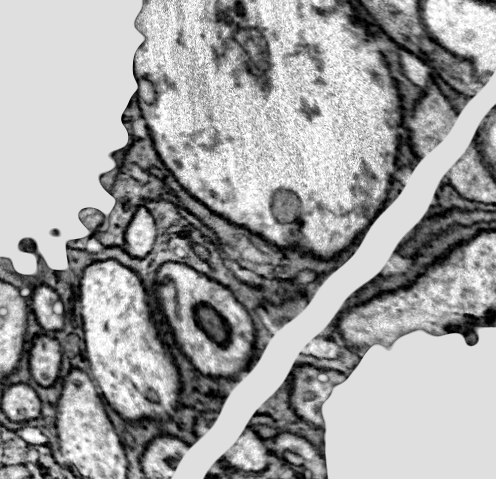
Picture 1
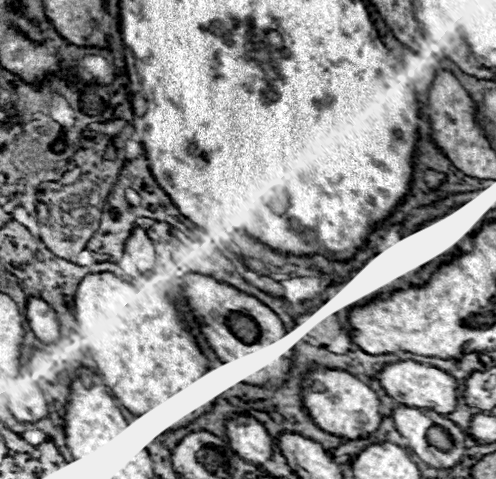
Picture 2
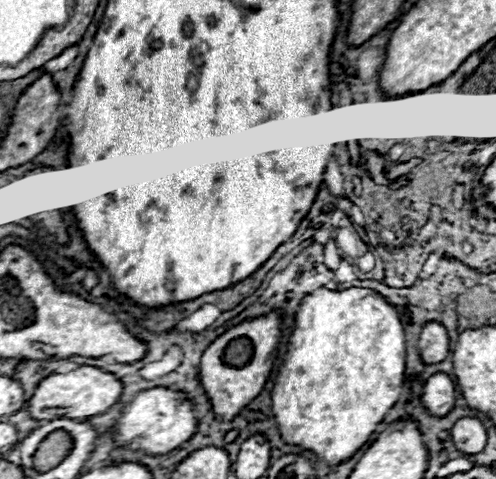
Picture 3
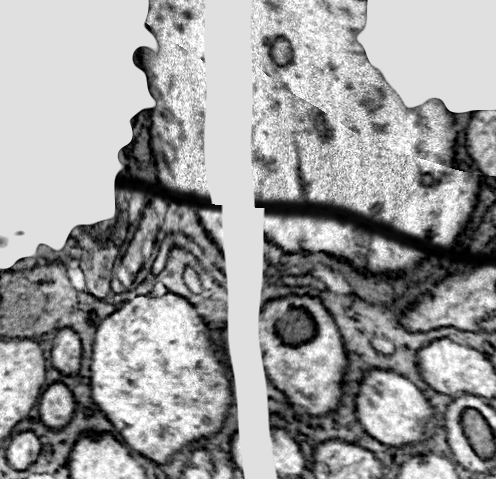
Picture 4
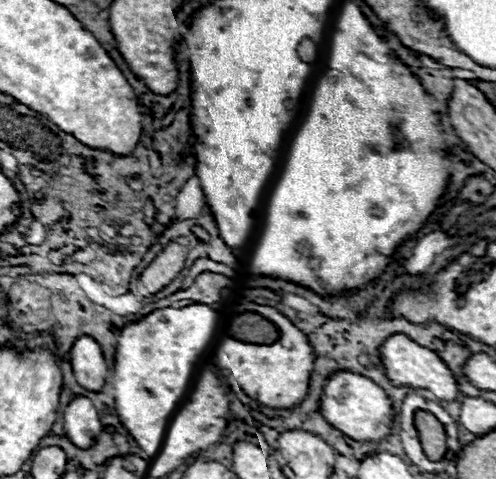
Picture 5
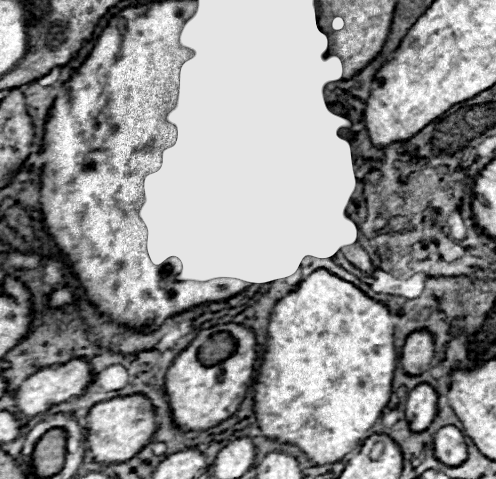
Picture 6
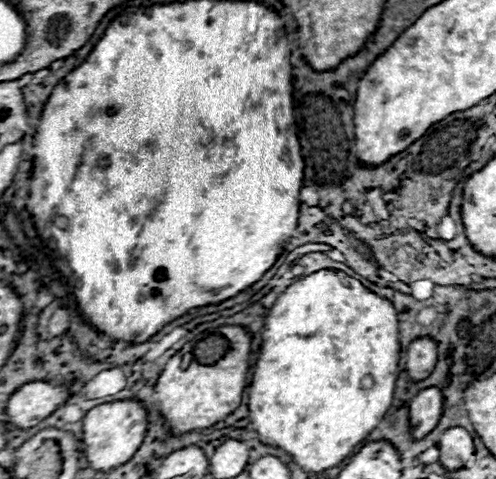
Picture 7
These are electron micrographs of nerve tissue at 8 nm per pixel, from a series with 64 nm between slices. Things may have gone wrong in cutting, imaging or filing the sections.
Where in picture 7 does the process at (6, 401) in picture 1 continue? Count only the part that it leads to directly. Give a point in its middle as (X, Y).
(455, 444)

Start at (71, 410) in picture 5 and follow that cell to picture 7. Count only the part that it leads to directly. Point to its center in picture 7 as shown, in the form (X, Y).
(426, 408)

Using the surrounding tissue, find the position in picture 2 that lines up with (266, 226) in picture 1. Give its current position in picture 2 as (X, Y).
(263, 220)

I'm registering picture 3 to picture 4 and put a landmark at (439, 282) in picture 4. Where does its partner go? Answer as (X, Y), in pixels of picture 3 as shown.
(90, 313)

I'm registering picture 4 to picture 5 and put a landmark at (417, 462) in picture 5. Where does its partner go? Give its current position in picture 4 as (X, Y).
(468, 467)

